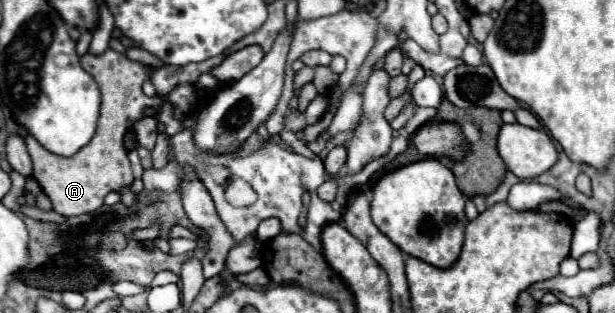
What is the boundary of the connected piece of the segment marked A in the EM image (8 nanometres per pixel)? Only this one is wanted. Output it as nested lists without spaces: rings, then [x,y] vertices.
[[[108,48],[100,56],[88,52],[80,58],[80,62],[82,68],[96,80],[102,92],[102,112],[94,138],[74,156],[64,158],[48,152],[36,138],[26,134],[26,144],[32,158],[32,176],[50,198],[54,212],[62,216],[94,212],[104,204],[104,196],[108,192],[120,190],[134,180],[128,152],[124,148],[124,134],[130,124],[138,122],[144,116],[154,116],[162,108],[162,98],[158,94],[150,98],[142,92],[142,82],[148,78],[148,70],[140,62],[132,62],[112,48]]]

